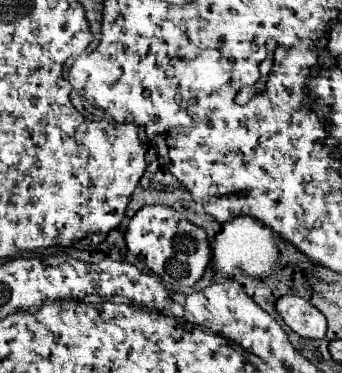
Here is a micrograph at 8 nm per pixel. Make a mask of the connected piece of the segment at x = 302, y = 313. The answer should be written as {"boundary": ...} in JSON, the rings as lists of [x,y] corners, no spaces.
{"boundary":[[[280,297],[276,301],[276,311],[284,323],[306,339],[326,337],[326,319],[324,315],[302,297]]]}

